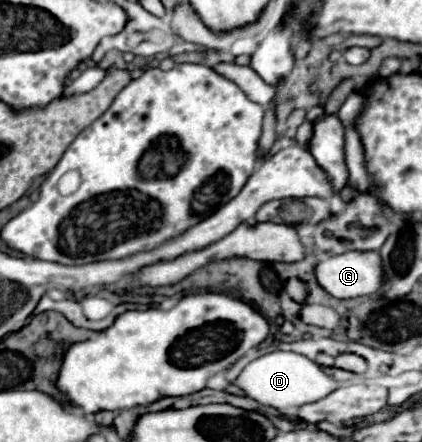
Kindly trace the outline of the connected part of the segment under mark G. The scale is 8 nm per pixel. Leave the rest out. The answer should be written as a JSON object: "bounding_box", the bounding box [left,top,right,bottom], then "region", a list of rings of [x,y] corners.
{"bounding_box":[315,251,383,299],"region":[[[347,251],[345,255],[335,255],[325,261],[319,261],[315,265],[315,279],[329,295],[333,295],[337,299],[355,299],[355,297],[363,297],[363,295],[373,295],[383,285],[381,257],[377,251],[367,251],[367,253]]]}

